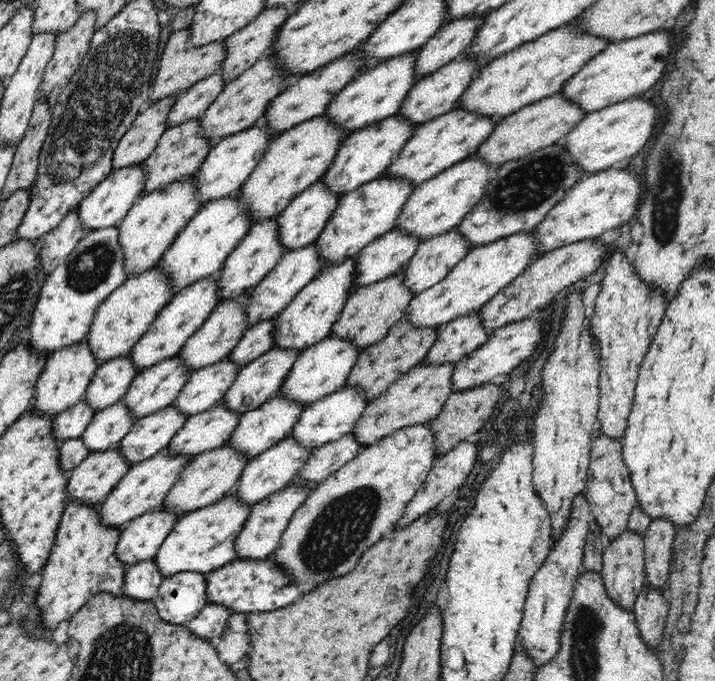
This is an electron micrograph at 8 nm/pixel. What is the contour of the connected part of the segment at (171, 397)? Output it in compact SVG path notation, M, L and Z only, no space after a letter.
M180 354L164 358L138 373L123 400L136 418L158 412L175 402L193 371Z

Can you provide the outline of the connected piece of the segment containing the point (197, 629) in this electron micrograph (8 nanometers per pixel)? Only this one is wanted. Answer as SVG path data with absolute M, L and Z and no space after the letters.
M209 602L200 614L186 622L186 627L196 635L217 641L227 627L231 613L226 604Z

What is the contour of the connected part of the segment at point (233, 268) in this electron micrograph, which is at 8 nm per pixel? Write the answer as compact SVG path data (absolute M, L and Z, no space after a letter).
M277 216L259 220L253 224L248 234L244 236L244 240L228 256L222 270L217 274L218 283L220 283L220 300L242 296L246 290L260 284L260 281L276 268L287 252L287 247L280 241L280 234L281 227Z

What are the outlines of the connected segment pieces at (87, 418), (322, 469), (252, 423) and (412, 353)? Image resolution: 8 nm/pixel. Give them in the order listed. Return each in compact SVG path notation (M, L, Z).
M83 398L74 406L68 407L66 411L54 416L54 430L52 431L61 442L66 439L80 438L97 411L86 401L86 398Z
M354 431L341 436L338 440L324 443L312 450L307 466L293 482L319 483L356 458L363 447L356 439Z
M279 393L263 402L258 408L245 412L240 418L240 424L232 432L232 438L228 441L236 449L244 451L248 457L254 458L257 454L274 446L279 440L292 435L292 430L300 418L300 414L304 412L307 406L308 404L298 401L298 399L290 399L290 397Z
M406 314L391 329L388 334L378 342L367 346L360 352L358 362L354 364L352 372L348 376L346 385L354 385L364 389L364 395L372 401L380 396L393 382L396 382L403 374L406 374L415 364L426 359L432 344L438 338L439 327L415 326Z

